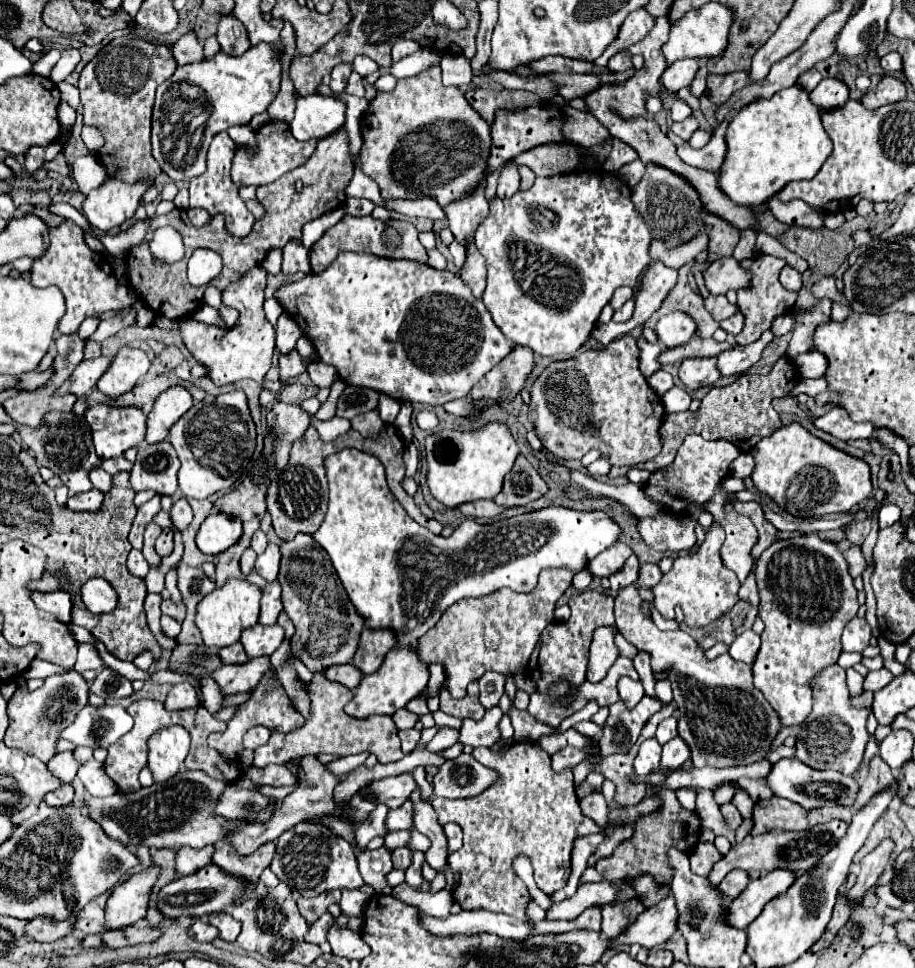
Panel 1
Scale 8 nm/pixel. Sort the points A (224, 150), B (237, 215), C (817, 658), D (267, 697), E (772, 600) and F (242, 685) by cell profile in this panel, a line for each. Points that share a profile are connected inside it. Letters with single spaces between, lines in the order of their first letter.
A B
C E
D
F

